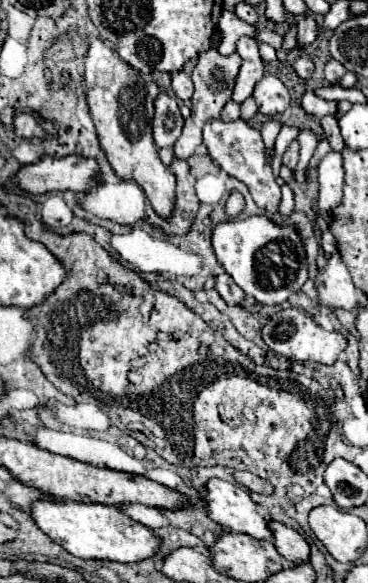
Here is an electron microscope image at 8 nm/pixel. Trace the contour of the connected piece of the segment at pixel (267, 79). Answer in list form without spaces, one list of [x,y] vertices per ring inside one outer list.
[[[266,74],[254,88],[254,98],[258,104],[258,112],[266,116],[280,114],[288,108],[290,104],[290,94],[288,88],[280,82],[280,78]]]

